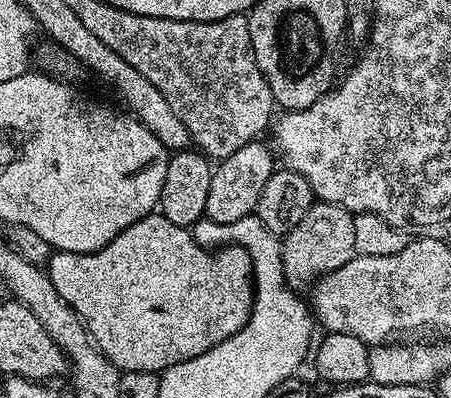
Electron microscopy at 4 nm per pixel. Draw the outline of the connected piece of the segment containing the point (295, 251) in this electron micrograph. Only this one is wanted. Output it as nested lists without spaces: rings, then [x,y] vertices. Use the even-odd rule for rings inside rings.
[[[324,200],[312,204],[309,214],[293,226],[283,241],[283,269],[287,285],[296,290],[307,290],[315,281],[327,276],[333,270],[345,266],[357,255],[353,242],[353,222],[355,216],[339,204],[330,204]]]

